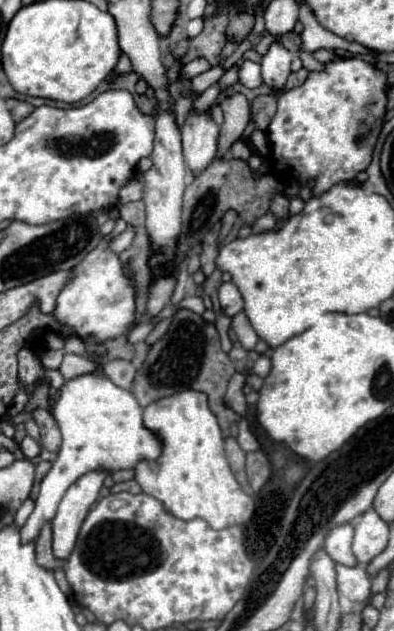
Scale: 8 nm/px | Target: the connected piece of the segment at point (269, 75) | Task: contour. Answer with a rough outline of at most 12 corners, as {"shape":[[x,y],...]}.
{"shape":[[273,42],[261,62],[263,82],[277,92],[285,86],[293,54]]}

